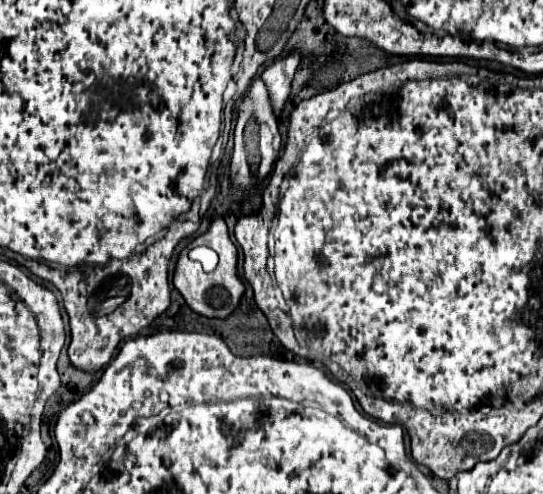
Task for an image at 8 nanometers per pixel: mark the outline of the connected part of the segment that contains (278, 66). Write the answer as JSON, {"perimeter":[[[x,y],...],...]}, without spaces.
{"perimeter":[[[292,52],[290,56],[274,60],[260,76],[262,82],[268,88],[272,110],[274,110],[276,118],[280,118],[280,114],[284,110],[284,104],[286,104],[286,100],[290,96],[290,84],[292,84],[298,62],[300,62],[300,56],[296,52]]]}

